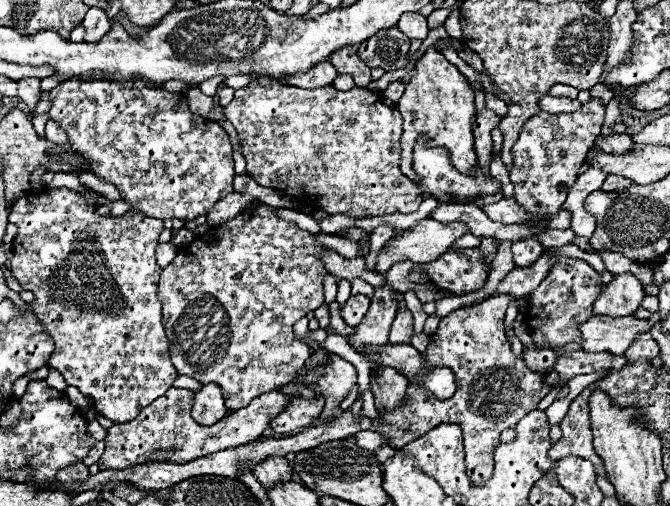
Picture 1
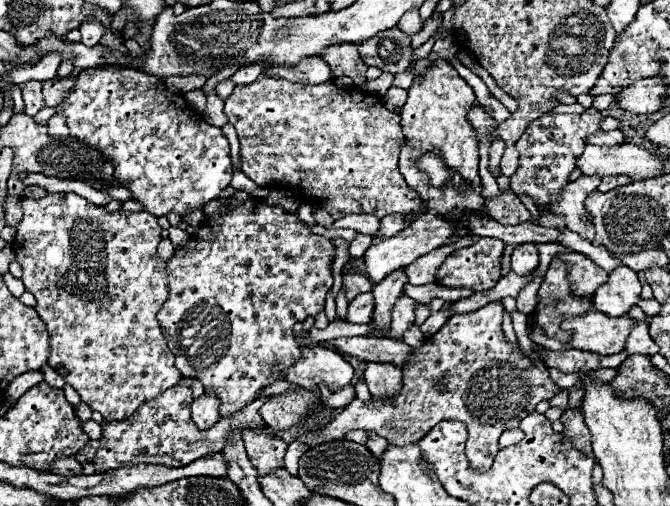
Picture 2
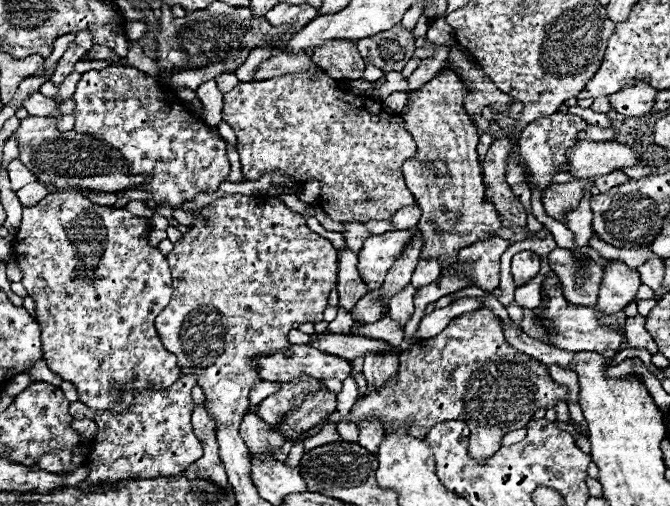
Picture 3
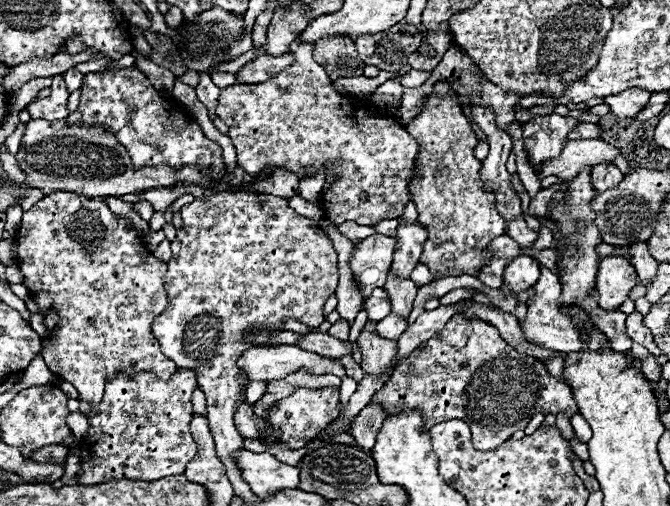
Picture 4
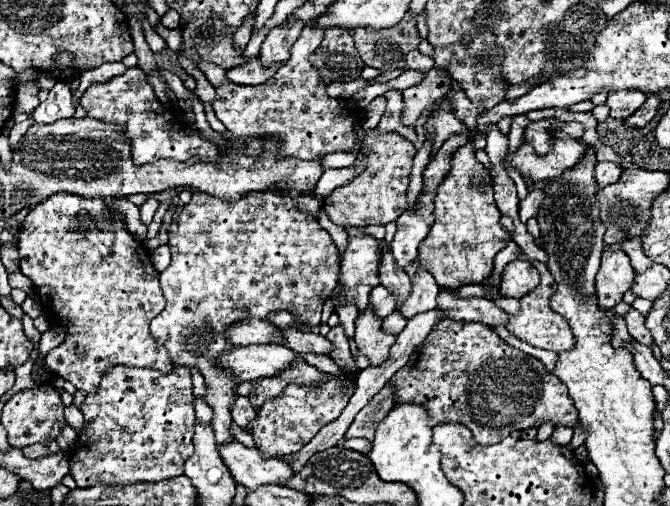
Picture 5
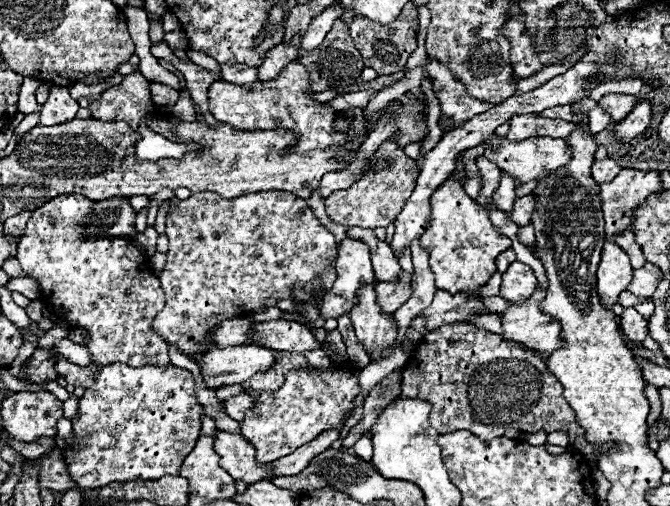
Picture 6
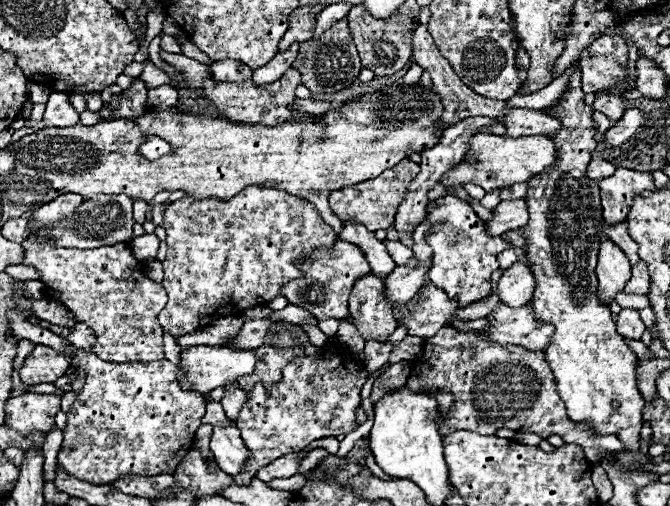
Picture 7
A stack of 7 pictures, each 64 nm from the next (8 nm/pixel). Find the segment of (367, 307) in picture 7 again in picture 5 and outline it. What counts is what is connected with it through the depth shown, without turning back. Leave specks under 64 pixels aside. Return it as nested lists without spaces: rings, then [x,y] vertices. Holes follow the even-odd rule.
[[[368,306],[366,312],[356,318],[354,340],[358,344],[358,350],[368,356],[368,366],[374,368],[390,356],[390,348],[396,342],[396,336],[382,332],[382,320],[376,318]]]

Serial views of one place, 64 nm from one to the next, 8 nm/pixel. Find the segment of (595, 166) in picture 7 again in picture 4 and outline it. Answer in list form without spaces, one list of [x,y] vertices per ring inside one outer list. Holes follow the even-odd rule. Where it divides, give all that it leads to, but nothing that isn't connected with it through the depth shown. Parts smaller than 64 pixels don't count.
[[[596,166],[592,172],[592,184],[598,192],[604,192],[624,180],[624,174],[616,166]]]

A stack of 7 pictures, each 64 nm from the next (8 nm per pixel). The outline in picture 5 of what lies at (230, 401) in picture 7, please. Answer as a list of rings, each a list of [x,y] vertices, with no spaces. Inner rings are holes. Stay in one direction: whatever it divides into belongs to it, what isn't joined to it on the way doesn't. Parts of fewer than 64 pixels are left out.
[[[238,396],[234,400],[234,404],[232,404],[232,418],[242,430],[248,430],[248,424],[252,420],[256,420],[256,412],[254,412],[254,408],[252,408],[252,404],[250,404],[250,400],[246,396]]]

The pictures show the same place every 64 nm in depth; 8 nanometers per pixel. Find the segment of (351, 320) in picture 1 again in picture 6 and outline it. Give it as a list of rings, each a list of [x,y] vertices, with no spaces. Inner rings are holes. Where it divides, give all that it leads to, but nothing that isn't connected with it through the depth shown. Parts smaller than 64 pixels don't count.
[[[402,274],[398,282],[378,282],[376,284],[376,302],[382,308],[382,312],[392,314],[396,312],[410,296],[410,284],[412,274]]]

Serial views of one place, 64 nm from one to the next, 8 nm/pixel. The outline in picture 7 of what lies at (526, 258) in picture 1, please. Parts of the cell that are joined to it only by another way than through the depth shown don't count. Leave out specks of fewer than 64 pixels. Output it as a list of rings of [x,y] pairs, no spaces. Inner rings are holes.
[[[514,262],[508,270],[504,270],[498,282],[498,296],[506,306],[520,308],[532,300],[536,280],[530,268],[522,262]]]

